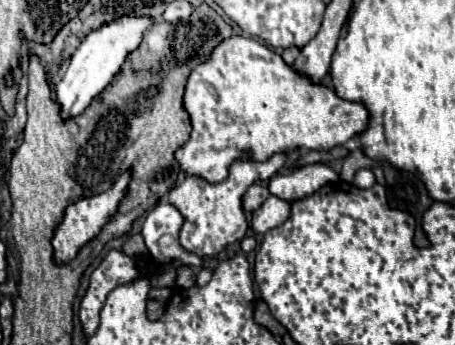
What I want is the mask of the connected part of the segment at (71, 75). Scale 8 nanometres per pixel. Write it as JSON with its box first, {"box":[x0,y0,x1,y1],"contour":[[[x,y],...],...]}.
{"box":[56,17,152,119],"contour":[[[120,17],[118,21],[106,23],[100,29],[96,29],[94,33],[90,33],[80,47],[74,51],[68,71],[62,77],[62,81],[56,85],[56,101],[60,105],[60,115],[62,119],[72,119],[82,115],[90,103],[106,89],[106,85],[116,77],[116,73],[120,71],[126,55],[130,51],[134,51],[140,41],[144,31],[152,25],[150,17]]]}

